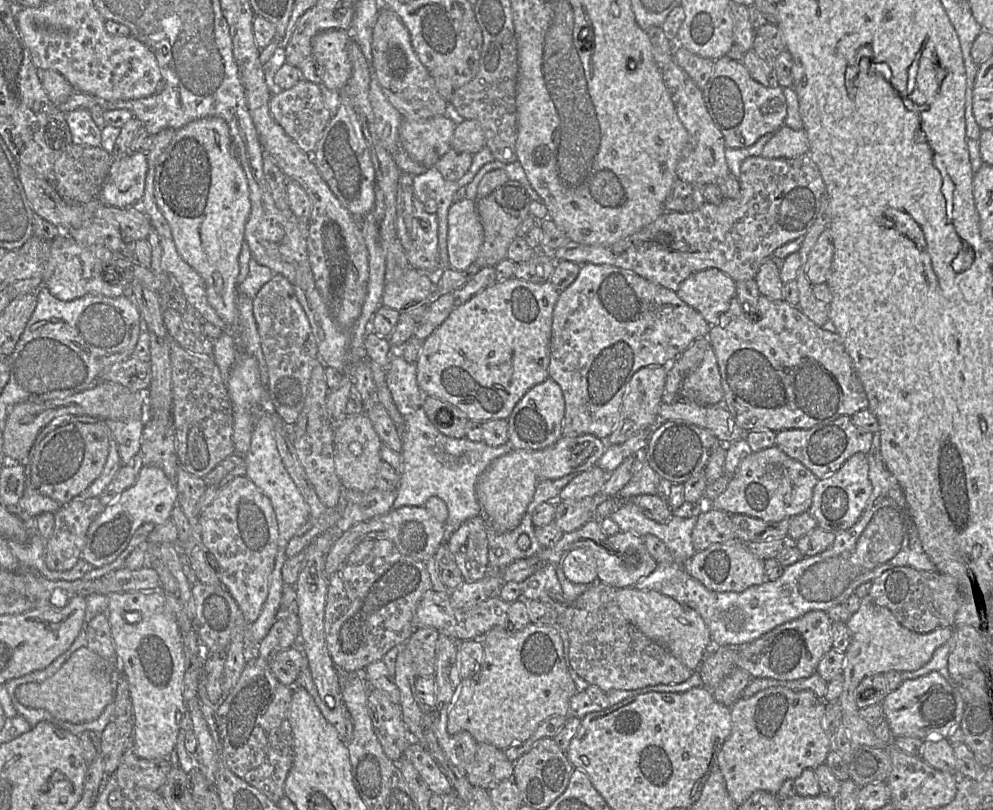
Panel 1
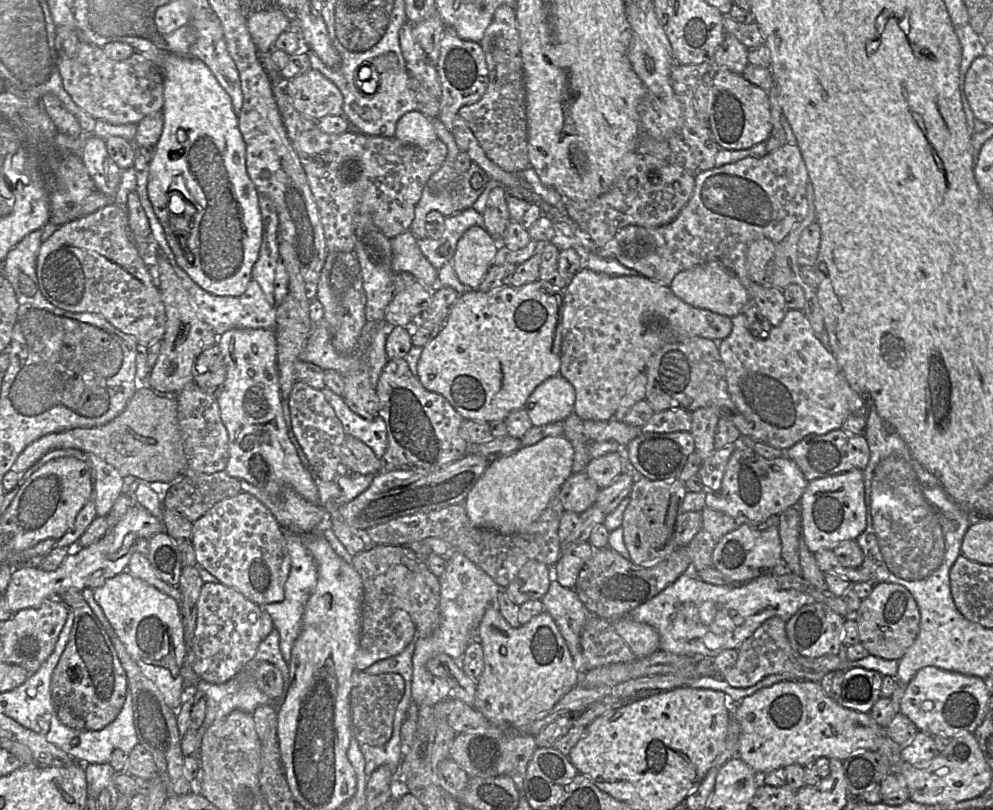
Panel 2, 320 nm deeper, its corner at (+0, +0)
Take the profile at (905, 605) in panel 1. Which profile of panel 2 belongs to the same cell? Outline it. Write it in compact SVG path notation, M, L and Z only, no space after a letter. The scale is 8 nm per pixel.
M877 582L872 593L861 601L854 614L860 643L869 654L883 659L899 660L914 643L920 625L920 612L912 594L902 585Z

